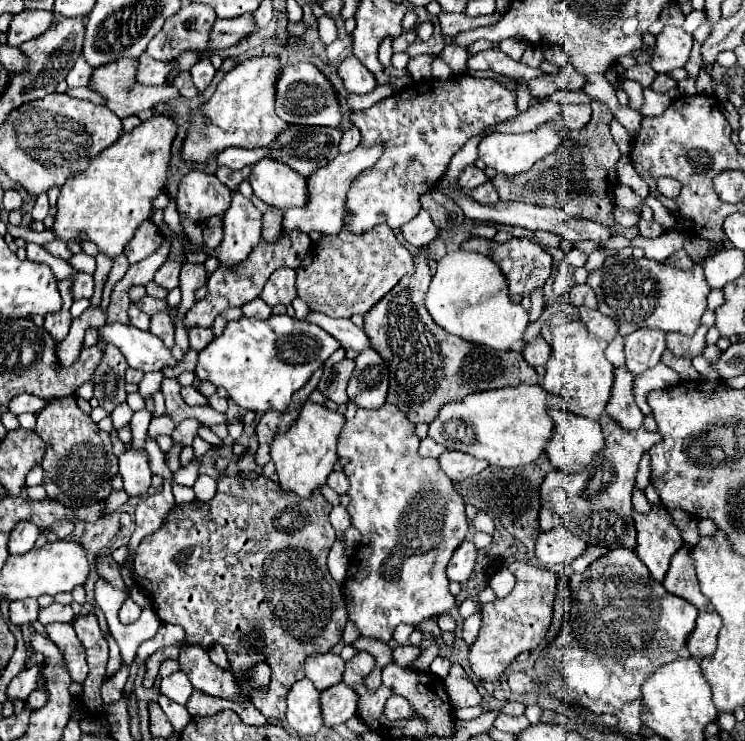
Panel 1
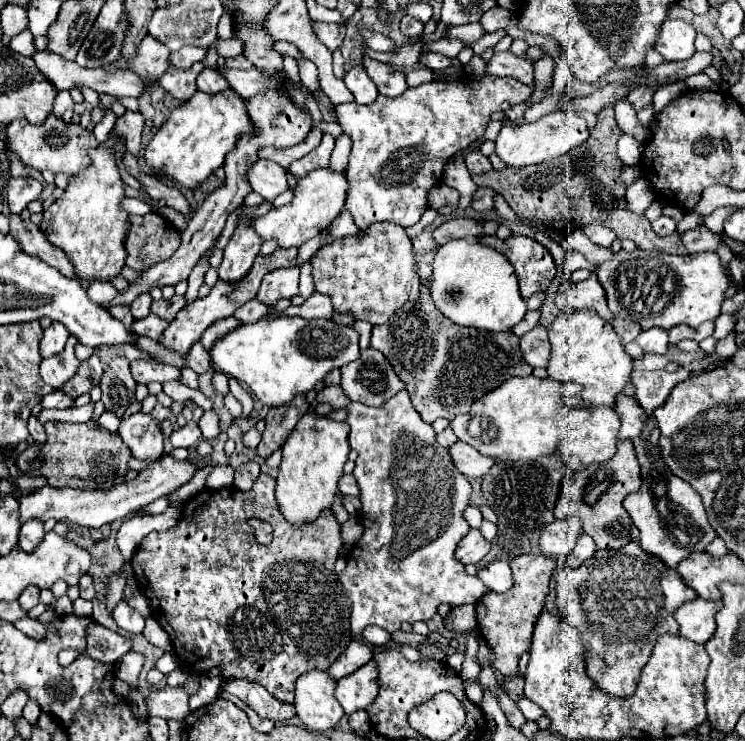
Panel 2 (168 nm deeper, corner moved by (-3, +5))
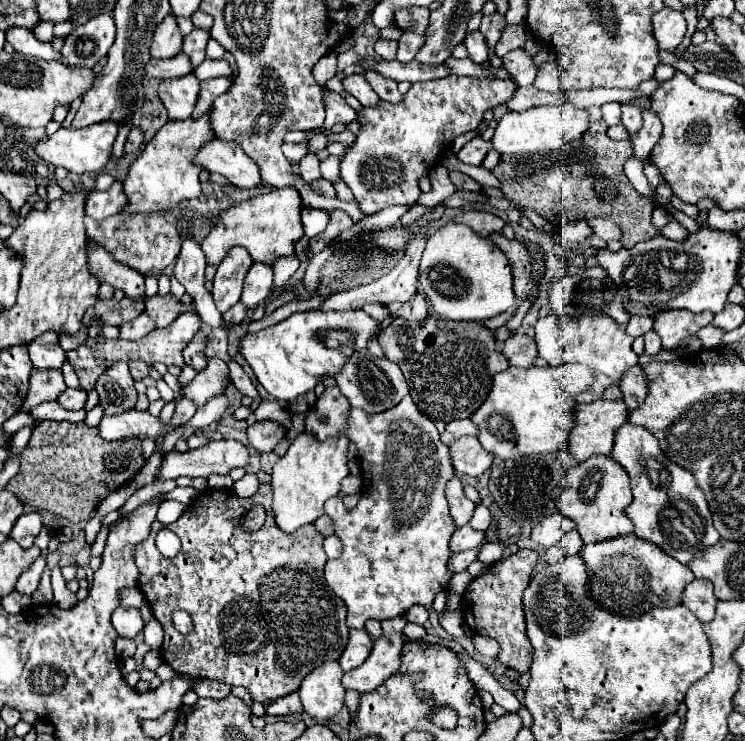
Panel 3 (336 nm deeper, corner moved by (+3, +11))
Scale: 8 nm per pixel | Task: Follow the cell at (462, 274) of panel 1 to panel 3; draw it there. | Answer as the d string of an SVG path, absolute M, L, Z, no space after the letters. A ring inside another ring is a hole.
M447 224L427 240L419 266L419 282L433 310L447 320L483 322L517 304L511 266L505 254L491 240L477 236L463 224Z

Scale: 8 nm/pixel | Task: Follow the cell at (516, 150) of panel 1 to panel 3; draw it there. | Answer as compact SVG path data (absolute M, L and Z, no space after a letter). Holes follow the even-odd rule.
M561 104L561 106L537 106L525 112L509 112L505 114L495 128L493 134L493 150L499 154L539 154L549 150L559 150L563 144L579 138L589 126L587 112L573 106L573 104Z

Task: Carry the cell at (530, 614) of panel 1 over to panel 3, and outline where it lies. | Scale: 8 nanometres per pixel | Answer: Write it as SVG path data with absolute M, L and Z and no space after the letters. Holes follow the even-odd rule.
M519 550L517 554L511 554L507 558L501 558L491 566L491 570L485 576L475 578L465 596L463 596L463 616L469 628L477 634L485 634L493 640L499 642L501 652L499 660L501 664L517 670L517 672L527 672L531 658L533 658L533 648L527 640L525 634L525 618L523 618L523 590L531 582L533 568L539 562L539 554L535 550Z

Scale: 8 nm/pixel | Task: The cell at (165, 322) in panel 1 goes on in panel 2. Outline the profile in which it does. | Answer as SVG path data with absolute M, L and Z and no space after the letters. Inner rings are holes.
M149 314L147 318L135 320L135 322L133 322L133 326L131 326L131 330L133 330L135 334L149 336L149 338L153 338L153 340L159 340L165 328L167 328L167 322L165 322L165 320L161 320L159 316L155 316L155 314Z

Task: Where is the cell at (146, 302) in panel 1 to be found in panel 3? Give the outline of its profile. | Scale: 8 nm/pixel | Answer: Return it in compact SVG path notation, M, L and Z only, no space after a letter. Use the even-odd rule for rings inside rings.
M157 294L151 298L145 298L145 314L151 316L159 328L171 324L183 310L191 310L194 307L194 304L183 306L173 294L165 294L165 296Z

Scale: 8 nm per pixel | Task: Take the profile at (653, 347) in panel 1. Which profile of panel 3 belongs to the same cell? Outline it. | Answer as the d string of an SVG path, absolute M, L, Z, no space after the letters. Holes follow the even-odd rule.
M649 330L643 338L645 338L645 352L647 354L657 354L661 350L661 338L657 336L655 330Z

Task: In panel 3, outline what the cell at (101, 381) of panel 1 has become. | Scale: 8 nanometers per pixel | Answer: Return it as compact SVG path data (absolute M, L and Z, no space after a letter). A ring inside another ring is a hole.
M115 362L111 368L107 368L99 376L95 390L99 394L101 406L105 408L105 414L121 414L131 410L137 400L137 390L133 386L127 362Z

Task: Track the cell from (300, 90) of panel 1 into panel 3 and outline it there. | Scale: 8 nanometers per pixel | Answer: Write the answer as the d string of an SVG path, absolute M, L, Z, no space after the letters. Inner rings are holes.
M205 58L195 70L195 76L199 80L207 80L207 78L219 78L219 76L227 76L227 78L233 78L233 70L231 66L221 58L221 60L211 60L211 58Z

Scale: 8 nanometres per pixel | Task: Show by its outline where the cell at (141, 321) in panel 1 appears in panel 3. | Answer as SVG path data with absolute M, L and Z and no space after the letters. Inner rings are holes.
M89 240L89 268L95 276L101 280L109 282L115 288L121 288L127 298L139 300L145 296L145 286L143 286L143 276L127 266L117 264L99 244Z

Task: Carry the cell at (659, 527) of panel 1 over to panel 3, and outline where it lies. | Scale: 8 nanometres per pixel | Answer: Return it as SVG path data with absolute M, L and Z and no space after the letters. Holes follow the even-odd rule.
M629 420L621 424L615 430L611 458L619 460L619 464L627 470L631 478L633 502L625 508L625 516L633 522L637 538L657 544L663 552L667 552L681 564L687 564L697 550L713 546L721 538L713 528L705 496L695 484L693 476L685 468L673 464L661 452L655 436L645 426L631 424ZM697 516L707 518L703 522L703 518Z

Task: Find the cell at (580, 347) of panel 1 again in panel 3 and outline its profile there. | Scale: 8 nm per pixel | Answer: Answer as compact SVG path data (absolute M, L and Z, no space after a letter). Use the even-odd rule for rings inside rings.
M555 312L539 318L535 324L535 342L539 356L547 360L549 366L561 364L585 364L591 368L595 384L591 385L597 392L597 400L605 398L603 390L613 382L621 380L621 374L637 364L637 354L631 344L633 338L625 334L625 326L617 324L611 316L599 314L579 314L579 316L559 316ZM603 394L603 395L600 395Z

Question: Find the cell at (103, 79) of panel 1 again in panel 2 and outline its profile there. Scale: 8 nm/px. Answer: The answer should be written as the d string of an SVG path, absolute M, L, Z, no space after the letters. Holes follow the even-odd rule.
M147 36L139 46L137 58L133 58L131 62L123 62L123 60L119 62L117 60L115 64L121 70L137 72L141 78L145 78L145 80L149 80L149 84L153 84L153 82L157 82L161 78L161 74L165 70L169 70L169 66L171 66L169 54L171 52L167 50L167 46L163 46L157 38Z

